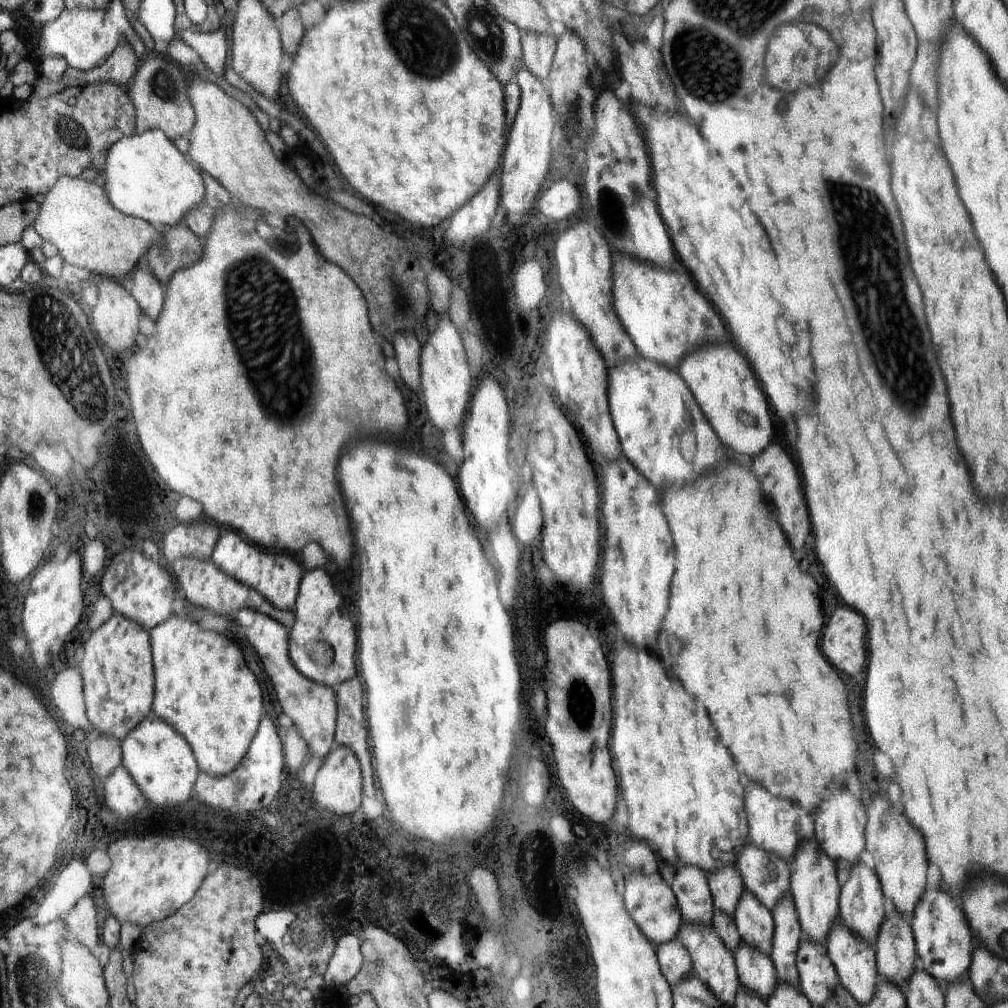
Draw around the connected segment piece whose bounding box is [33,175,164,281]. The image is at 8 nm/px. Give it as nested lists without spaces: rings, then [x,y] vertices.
[[[65,175],[54,184],[40,206],[34,229],[43,241],[54,244],[62,259],[70,265],[87,269],[98,278],[121,281],[125,276],[132,276],[142,254],[151,247],[160,246],[164,236],[148,221],[118,212],[97,181],[84,181],[79,177]]]

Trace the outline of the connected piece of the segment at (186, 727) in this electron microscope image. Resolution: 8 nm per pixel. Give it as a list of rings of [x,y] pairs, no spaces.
[[[172,616],[160,628],[150,630],[154,640],[154,715],[176,728],[190,744],[199,771],[208,776],[228,776],[246,756],[262,718],[262,690],[248,670],[242,652],[226,636],[204,632],[199,624]]]

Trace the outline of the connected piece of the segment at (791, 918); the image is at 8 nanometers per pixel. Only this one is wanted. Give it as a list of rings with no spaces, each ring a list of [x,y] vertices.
[[[790,892],[771,911],[771,914],[774,922],[774,935],[770,958],[777,981],[794,984],[796,988],[799,988],[796,952],[798,952],[798,942],[803,931],[794,905],[794,898]]]

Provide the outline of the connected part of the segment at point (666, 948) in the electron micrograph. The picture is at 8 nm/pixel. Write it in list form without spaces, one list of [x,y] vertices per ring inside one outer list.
[[[678,939],[658,944],[654,948],[662,975],[670,987],[680,984],[693,971],[692,960]]]

